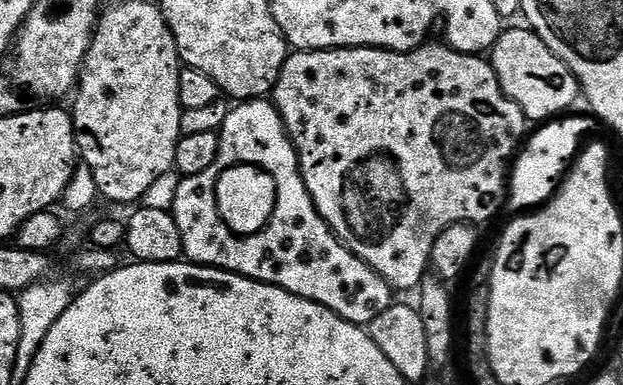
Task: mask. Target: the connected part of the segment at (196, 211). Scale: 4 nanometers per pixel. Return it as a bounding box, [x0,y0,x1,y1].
[172,100,392,327]

